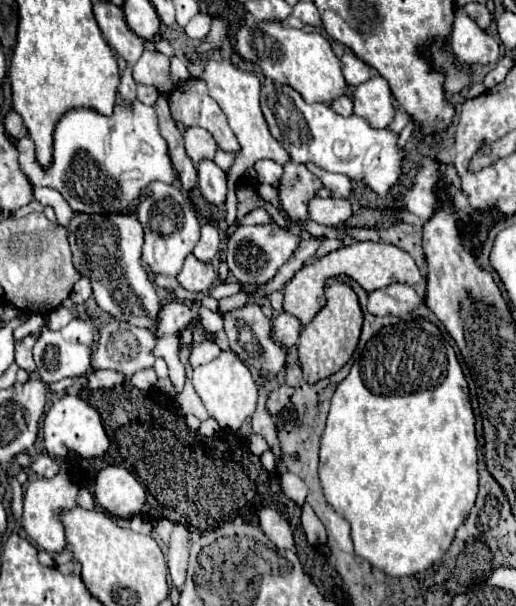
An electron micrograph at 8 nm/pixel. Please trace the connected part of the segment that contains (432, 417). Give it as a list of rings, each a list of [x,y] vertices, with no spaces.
[[[407,320],[399,322],[395,326],[383,328],[375,338],[371,338],[365,346],[363,356],[353,364],[349,376],[337,386],[331,410],[327,416],[327,426],[321,438],[321,452],[319,452],[319,480],[323,486],[325,500],[337,514],[341,514],[349,526],[351,526],[351,540],[355,546],[355,554],[371,564],[371,568],[377,568],[393,578],[405,578],[413,576],[417,572],[427,570],[437,560],[443,558],[447,548],[451,546],[455,538],[455,530],[463,524],[463,520],[469,516],[471,508],[475,506],[477,496],[477,434],[475,434],[475,416],[471,408],[469,388],[463,376],[463,370],[457,362],[457,354],[453,346],[443,340],[437,326],[433,326],[427,320]]]

